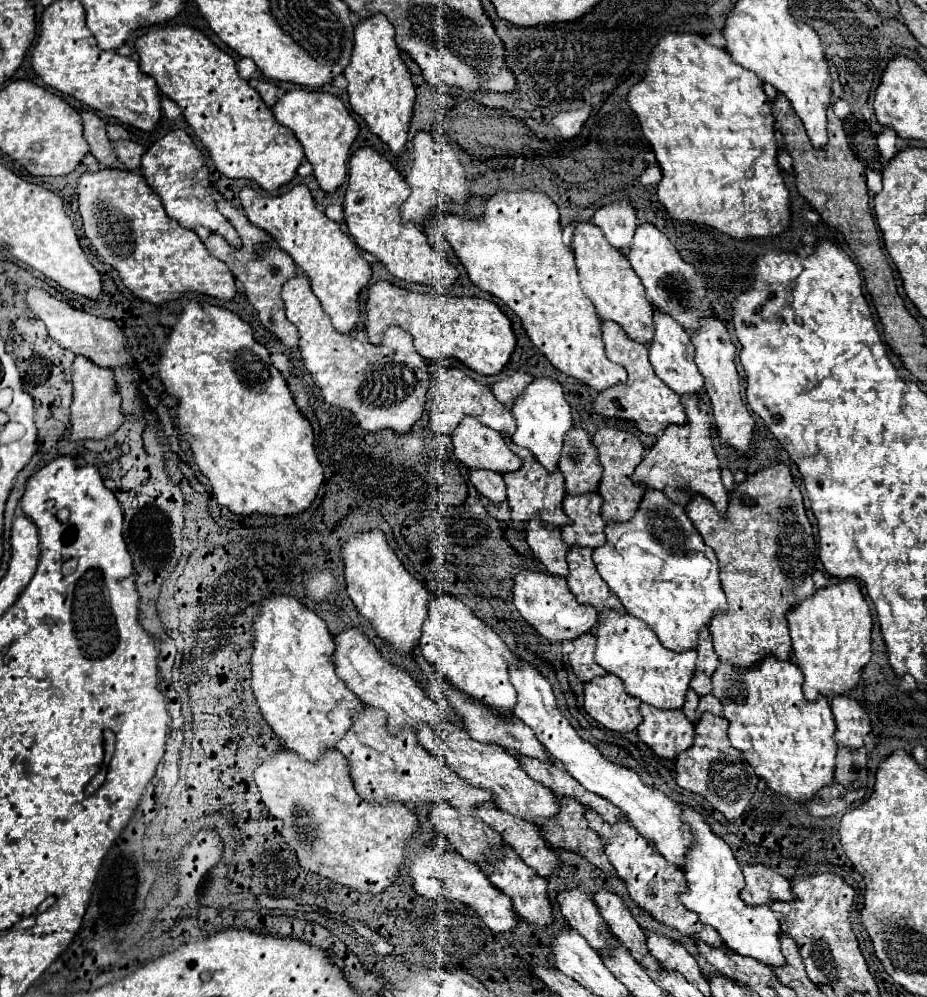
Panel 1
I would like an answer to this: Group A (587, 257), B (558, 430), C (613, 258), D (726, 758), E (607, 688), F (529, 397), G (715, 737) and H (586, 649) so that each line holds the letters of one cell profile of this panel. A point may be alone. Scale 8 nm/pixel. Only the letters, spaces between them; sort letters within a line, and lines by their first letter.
A C
B F
D G
E
H

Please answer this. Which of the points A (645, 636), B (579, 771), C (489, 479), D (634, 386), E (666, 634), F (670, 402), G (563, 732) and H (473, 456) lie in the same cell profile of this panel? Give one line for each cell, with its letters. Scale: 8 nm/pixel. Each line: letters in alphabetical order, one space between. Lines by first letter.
A
B G
C
D F
E
H

